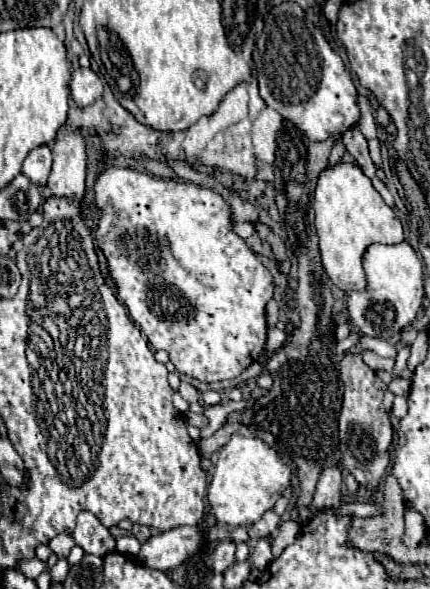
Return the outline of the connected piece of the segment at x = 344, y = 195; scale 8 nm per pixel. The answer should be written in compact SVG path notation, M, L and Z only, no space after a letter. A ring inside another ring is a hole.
M340 161L332 167L328 165L320 173L314 189L314 213L322 265L332 283L342 291L362 291L362 287L366 287L362 255L370 243L400 243L404 239L400 219L384 203L380 193L372 187L370 177L364 175L358 163Z

